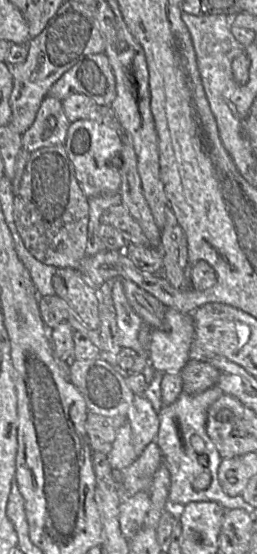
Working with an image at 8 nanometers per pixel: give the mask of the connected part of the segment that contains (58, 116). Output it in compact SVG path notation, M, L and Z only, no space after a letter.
M47 95L33 124L21 135L23 149L30 153L42 147L63 146L69 124L61 101Z

